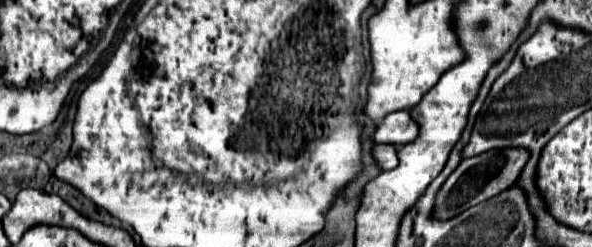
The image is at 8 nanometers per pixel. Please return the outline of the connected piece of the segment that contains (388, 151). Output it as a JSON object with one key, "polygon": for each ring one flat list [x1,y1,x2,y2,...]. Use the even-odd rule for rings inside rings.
{"polygon":[[378,144,378,146,374,146,372,158,376,160,376,164,378,164,380,170,394,170,396,164,398,164,396,148,390,146,390,144]]}

